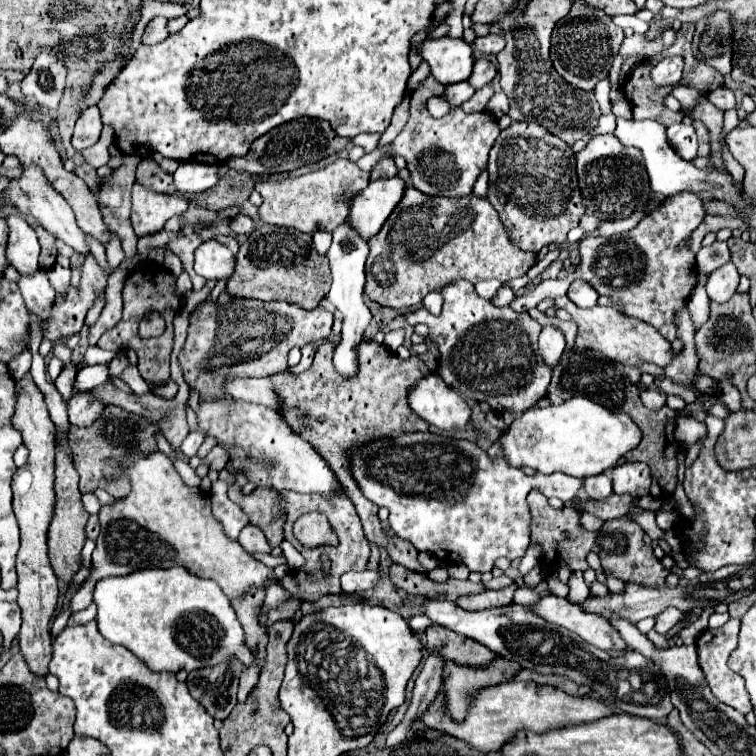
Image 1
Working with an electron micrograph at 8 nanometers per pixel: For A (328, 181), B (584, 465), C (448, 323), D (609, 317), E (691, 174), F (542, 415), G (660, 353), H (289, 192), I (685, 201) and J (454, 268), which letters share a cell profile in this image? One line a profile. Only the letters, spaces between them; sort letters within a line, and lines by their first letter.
A H
B F
C
D G
E
I
J

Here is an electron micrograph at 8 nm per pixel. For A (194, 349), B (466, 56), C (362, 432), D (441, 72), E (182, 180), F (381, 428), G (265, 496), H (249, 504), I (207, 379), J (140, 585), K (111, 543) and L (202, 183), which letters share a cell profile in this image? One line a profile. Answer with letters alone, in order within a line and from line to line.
A I
B D
C F
E L
G H
J
K

